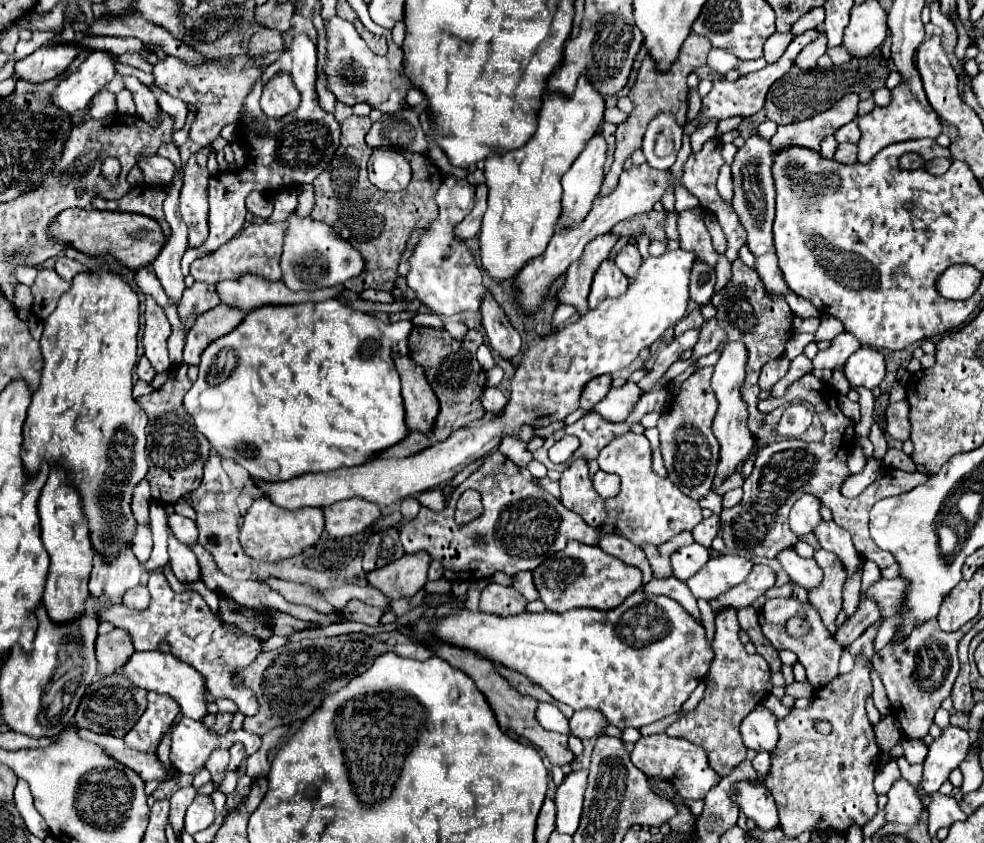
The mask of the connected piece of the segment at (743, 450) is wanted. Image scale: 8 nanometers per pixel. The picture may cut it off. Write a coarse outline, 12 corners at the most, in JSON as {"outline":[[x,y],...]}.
{"outline":[[727,342],[713,372],[721,444],[715,484],[751,452],[745,382],[747,348]]}

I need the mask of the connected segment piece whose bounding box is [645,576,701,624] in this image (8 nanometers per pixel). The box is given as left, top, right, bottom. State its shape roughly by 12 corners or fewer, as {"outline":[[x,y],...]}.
{"outline":[[675,576],[653,578],[649,594],[679,602],[701,624],[701,612],[689,586]]}

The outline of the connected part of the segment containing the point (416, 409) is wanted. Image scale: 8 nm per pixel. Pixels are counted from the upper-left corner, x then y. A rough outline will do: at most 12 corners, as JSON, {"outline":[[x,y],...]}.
{"outline":[[393,352],[407,426],[429,434],[439,400],[423,368]]}

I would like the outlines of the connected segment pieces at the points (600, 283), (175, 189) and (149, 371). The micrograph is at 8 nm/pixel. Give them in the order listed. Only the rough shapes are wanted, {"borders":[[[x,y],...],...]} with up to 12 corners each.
{"borders":[[[613,260],[597,268],[589,292],[589,308],[603,298],[621,296],[629,278]],[[181,174],[167,184],[163,208],[171,226],[151,262],[165,294],[179,306],[187,226],[179,214]],[[145,356],[137,364],[137,374],[145,382],[155,376],[153,366]]]}

